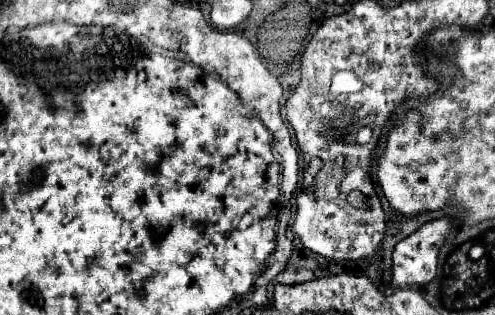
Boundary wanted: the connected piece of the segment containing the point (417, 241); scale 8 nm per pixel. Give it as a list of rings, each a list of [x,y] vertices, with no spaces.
[[[441,218],[441,220],[433,220],[423,224],[417,232],[413,232],[411,236],[407,236],[405,240],[401,240],[395,250],[393,250],[393,276],[391,276],[391,286],[425,286],[435,278],[435,266],[437,266],[437,254],[441,244],[445,242],[447,232],[451,230],[451,220],[449,218]]]

